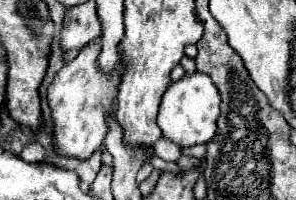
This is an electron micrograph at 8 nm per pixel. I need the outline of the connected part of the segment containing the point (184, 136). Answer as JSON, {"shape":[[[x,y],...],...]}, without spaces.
{"shape":[[[193,72],[185,74],[181,80],[173,82],[163,94],[157,124],[165,140],[187,148],[195,144],[207,144],[217,132],[217,116],[219,116],[219,92],[209,76]]]}

